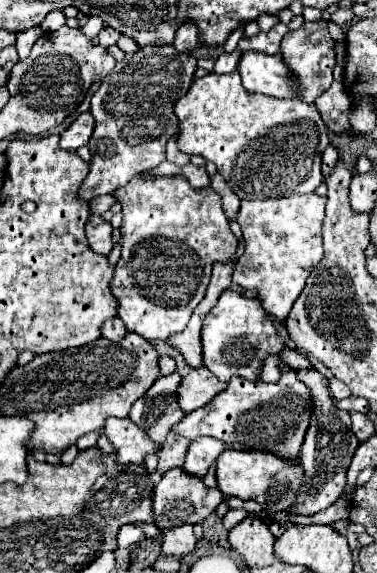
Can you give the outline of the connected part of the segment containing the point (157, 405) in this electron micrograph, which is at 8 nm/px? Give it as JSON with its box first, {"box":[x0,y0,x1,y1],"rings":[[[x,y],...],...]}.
{"box":[129,372,185,474],"rings":[[[177,372],[169,376],[161,376],[131,408],[129,418],[143,428],[149,438],[157,444],[155,454],[145,456],[145,470],[153,474],[157,470],[157,454],[161,444],[165,442],[171,428],[185,416],[177,406],[177,384],[181,376]]]}

